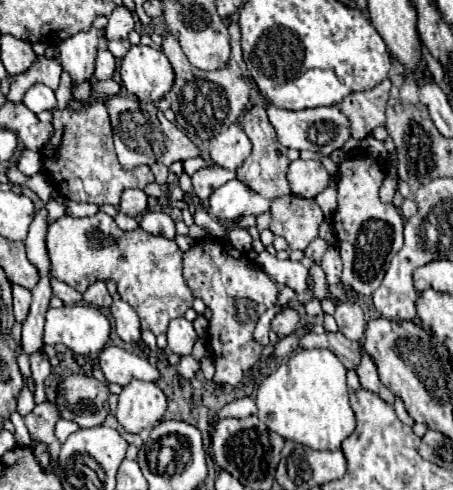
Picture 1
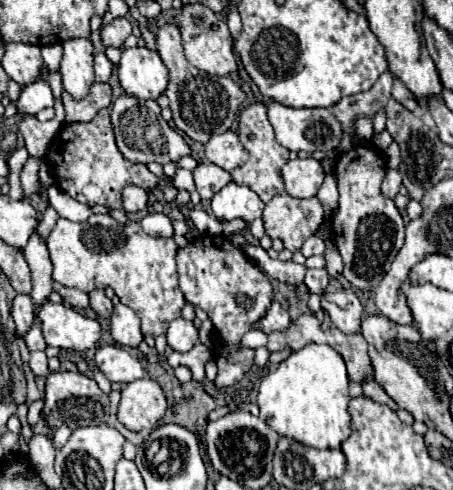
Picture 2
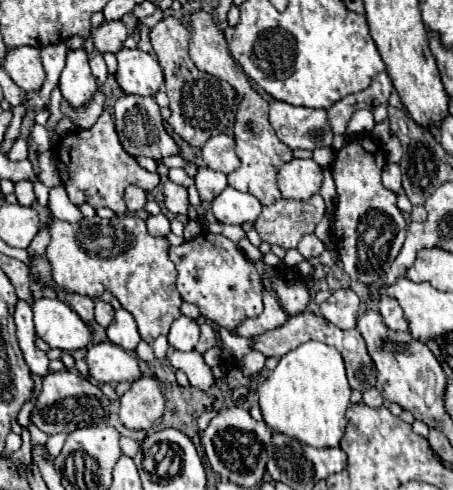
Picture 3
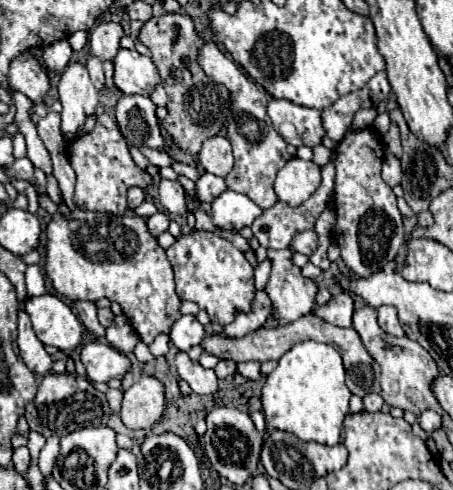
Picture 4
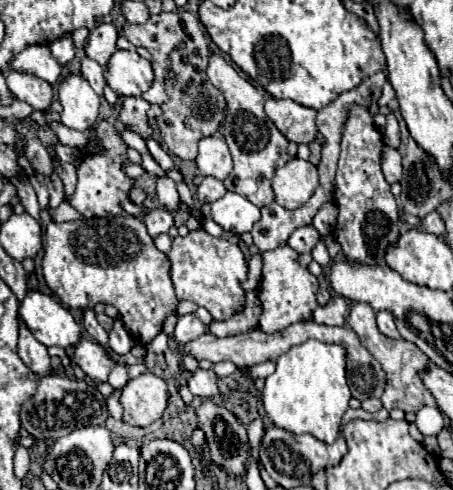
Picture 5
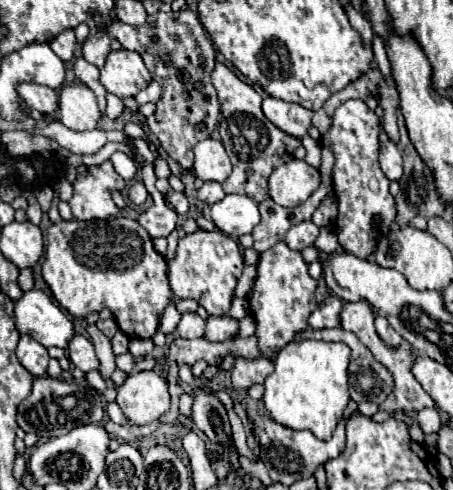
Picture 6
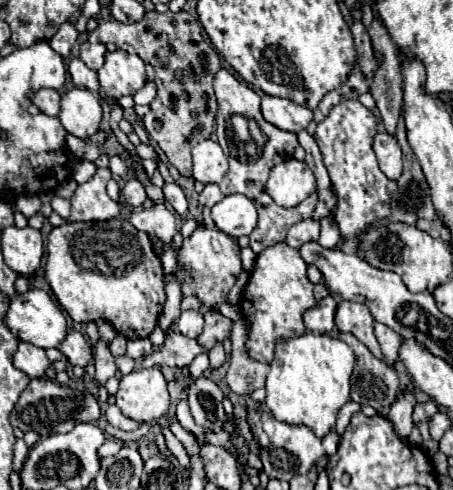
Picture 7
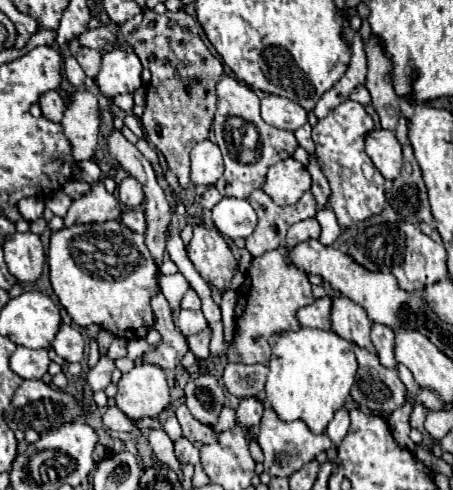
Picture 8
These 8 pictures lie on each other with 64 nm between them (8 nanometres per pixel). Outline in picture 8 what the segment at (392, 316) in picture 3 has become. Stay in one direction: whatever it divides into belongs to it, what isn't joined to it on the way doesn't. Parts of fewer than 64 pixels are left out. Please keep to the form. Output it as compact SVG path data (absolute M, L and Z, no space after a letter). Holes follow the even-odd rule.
M374 324L372 326L372 342L378 350L380 364L386 368L396 368L396 358L394 358L394 330L384 326L384 324Z

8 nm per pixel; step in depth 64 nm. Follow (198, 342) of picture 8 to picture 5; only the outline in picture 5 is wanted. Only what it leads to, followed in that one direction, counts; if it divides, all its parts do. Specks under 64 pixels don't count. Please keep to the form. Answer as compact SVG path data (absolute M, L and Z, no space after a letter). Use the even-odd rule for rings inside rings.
M256 290L246 293L246 305L242 312L238 312L236 316L232 316L232 320L224 320L224 322L212 322L208 328L214 336L234 336L234 334L244 334L250 332L258 326L262 314L262 302L258 299Z

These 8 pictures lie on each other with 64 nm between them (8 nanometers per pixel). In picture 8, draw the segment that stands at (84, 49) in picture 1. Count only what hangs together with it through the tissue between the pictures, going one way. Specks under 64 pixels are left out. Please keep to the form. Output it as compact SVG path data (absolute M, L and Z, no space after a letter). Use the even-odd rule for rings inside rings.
M76 90L68 98L62 128L72 144L74 160L90 160L96 152L100 130L100 106L88 90Z

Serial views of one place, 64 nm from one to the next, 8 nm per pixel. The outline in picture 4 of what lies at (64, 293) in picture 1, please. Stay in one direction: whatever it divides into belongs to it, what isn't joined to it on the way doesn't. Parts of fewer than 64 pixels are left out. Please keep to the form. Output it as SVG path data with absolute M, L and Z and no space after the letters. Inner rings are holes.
M78 300L78 302L74 302L74 306L76 306L76 312L78 312L82 324L86 328L90 328L96 336L104 336L104 328L100 326L100 322L96 318L96 304L88 302L88 300Z

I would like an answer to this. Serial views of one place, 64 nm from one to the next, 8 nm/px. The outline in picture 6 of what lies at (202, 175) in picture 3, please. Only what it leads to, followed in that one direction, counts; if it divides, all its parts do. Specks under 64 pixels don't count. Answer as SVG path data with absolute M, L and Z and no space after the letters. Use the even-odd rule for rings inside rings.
M208 180L208 182L204 182L204 186L198 190L198 200L200 202L204 202L204 204L214 204L214 202L218 202L218 200L222 200L226 194L224 194L224 190L222 190L222 186L218 184L218 182L212 182L212 180Z

